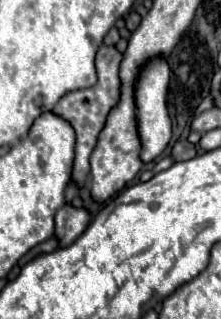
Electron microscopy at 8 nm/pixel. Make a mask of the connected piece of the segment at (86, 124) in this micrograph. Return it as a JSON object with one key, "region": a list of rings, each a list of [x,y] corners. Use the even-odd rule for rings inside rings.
{"region":[[[101,45],[97,51],[97,59],[95,59],[95,67],[97,67],[97,83],[93,87],[87,89],[77,89],[77,91],[69,91],[65,93],[59,103],[55,105],[53,113],[61,115],[63,119],[67,119],[73,129],[77,131],[77,155],[75,155],[75,167],[73,167],[73,179],[79,185],[85,185],[85,179],[89,175],[89,155],[95,147],[97,135],[105,125],[107,113],[109,109],[119,101],[119,65],[121,65],[123,55],[115,49],[115,47],[107,47]]]}

